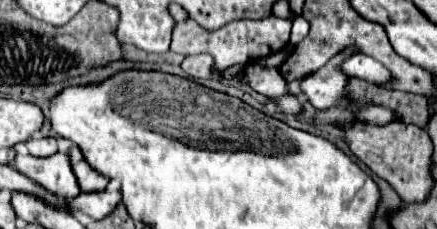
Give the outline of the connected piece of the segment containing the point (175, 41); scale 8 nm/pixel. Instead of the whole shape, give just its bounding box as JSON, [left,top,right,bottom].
[170,16,292,70]

